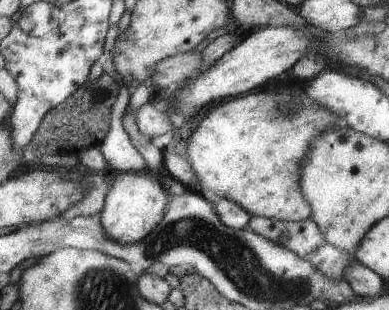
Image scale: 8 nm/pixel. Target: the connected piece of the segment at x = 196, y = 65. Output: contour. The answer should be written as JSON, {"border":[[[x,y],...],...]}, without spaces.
{"border":[[[193,51],[183,53],[174,57],[169,57],[159,63],[155,69],[157,73],[153,75],[156,86],[168,89],[175,83],[187,81],[195,71],[201,71],[203,67],[203,51]]]}

